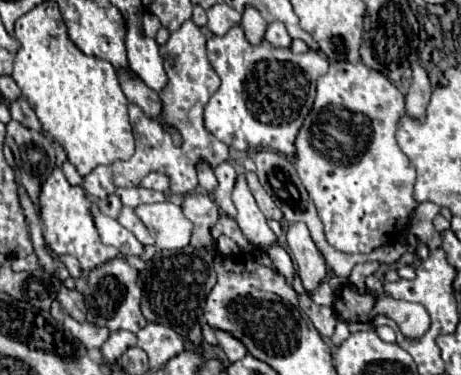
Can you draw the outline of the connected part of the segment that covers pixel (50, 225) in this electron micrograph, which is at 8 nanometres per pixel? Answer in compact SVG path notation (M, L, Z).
M55 168L47 182L41 188L39 194L39 210L41 210L41 222L45 224L45 242L51 246L55 254L71 254L81 262L83 270L93 270L107 260L115 258L119 252L111 246L103 246L93 222L91 214L91 202L81 186L71 186L67 178L63 176L61 168Z

